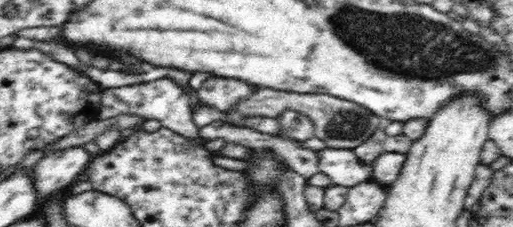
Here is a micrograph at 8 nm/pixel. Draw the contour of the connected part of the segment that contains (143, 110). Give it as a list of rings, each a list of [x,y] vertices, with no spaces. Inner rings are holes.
[[[161,78],[150,82],[132,84],[117,88],[105,89],[103,99],[99,104],[99,120],[109,119],[119,114],[131,114],[145,119],[158,119],[162,127],[174,131],[181,137],[186,137],[196,143],[203,140],[199,128],[191,117],[190,99],[184,89],[171,78]]]

